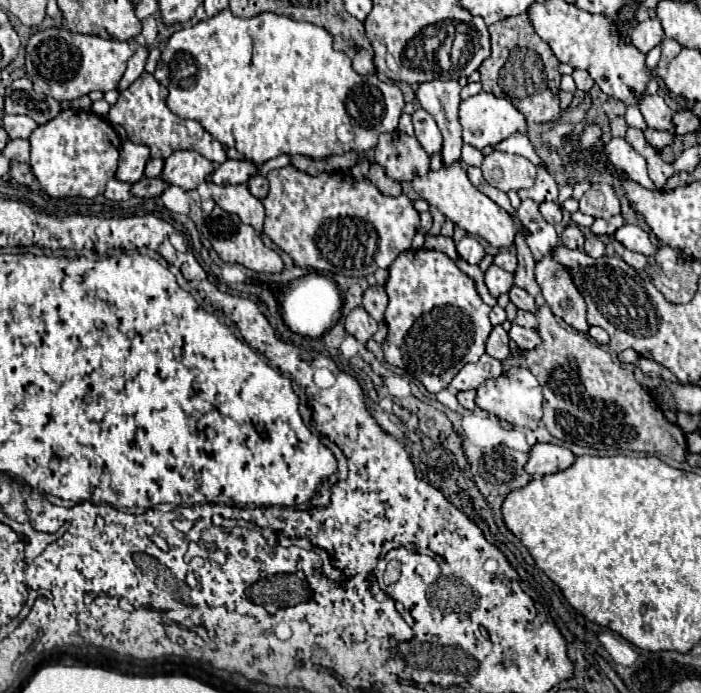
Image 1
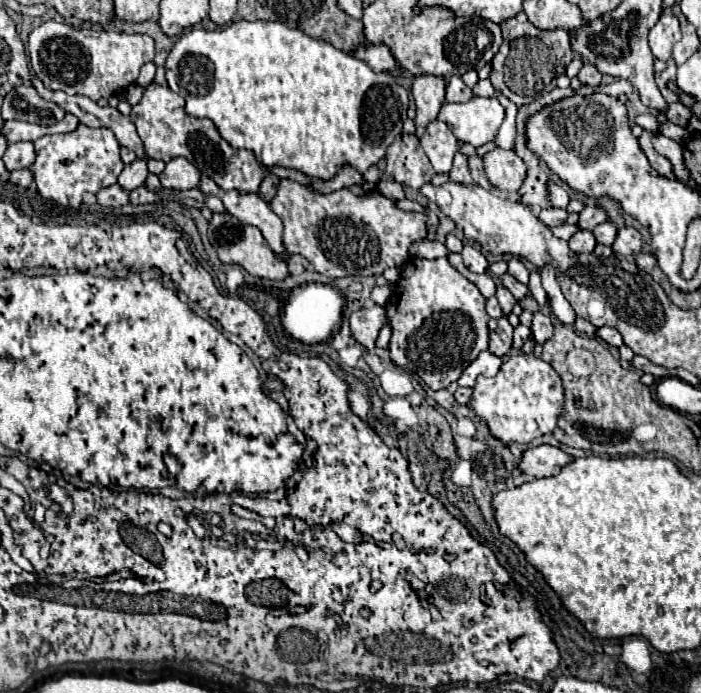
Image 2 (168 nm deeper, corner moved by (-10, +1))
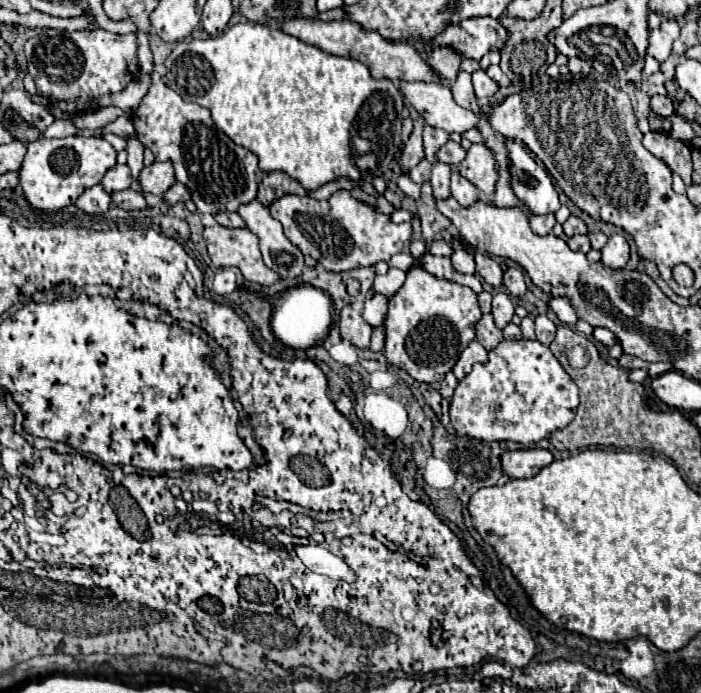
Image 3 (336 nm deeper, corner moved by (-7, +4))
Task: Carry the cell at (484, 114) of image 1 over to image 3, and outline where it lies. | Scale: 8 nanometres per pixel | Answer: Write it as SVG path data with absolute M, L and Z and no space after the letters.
M402 82L400 88L406 100L434 128L462 134L480 122L480 114L454 102L450 86L444 82Z

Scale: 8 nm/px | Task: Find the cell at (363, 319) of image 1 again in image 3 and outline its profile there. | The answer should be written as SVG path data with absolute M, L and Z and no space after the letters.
M344 306L340 312L340 334L356 348L368 348L372 326L352 306Z

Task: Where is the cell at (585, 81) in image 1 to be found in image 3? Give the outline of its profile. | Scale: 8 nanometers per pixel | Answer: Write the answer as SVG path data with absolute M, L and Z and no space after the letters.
M570 58L568 60L568 68L570 68L570 72L572 72L572 76L586 76L590 70L592 70L592 66L588 64L588 62L584 62L584 60L580 60L580 58Z

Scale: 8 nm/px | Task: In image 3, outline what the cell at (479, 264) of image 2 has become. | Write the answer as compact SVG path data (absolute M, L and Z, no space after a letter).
M456 248L452 254L452 266L462 272L462 274L474 274L476 272L476 264L474 264L474 256L468 254L464 248Z

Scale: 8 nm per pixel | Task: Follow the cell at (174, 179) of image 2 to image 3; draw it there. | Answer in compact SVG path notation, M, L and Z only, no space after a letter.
M170 160L166 162L154 162L152 166L146 166L140 172L140 188L142 192L152 192L152 194L164 194L172 184L176 182L174 176L174 164Z

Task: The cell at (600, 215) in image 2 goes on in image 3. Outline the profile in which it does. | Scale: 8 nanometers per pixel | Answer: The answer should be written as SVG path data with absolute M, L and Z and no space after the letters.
M570 216L570 218L564 222L564 234L566 234L566 236L588 234L588 226L586 226L584 220L580 220L578 216Z

